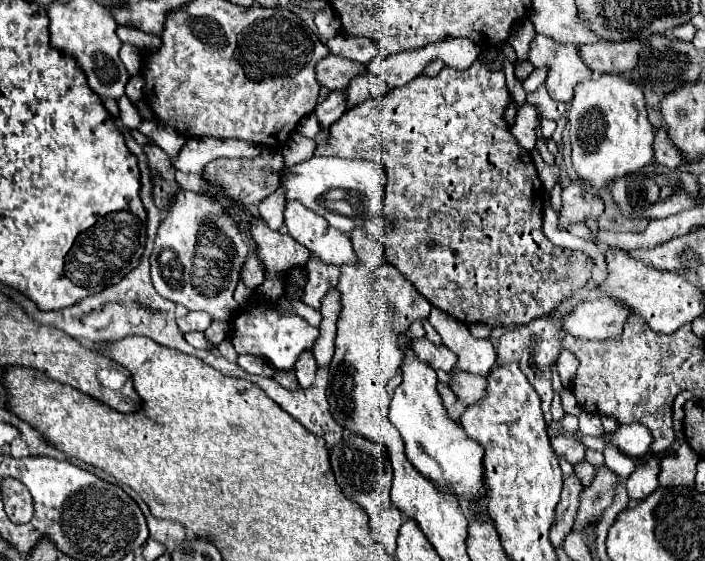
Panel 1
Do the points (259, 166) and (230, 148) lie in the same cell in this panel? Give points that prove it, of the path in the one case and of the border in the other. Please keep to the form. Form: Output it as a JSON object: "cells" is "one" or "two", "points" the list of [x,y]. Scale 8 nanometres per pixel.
{"cells":"two","points":[[202,173],[204,167],[211,160],[219,159],[220,157],[226,159],[254,159],[254,157],[260,155],[264,148]]}

